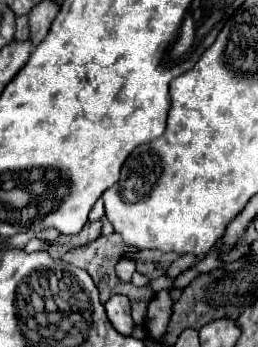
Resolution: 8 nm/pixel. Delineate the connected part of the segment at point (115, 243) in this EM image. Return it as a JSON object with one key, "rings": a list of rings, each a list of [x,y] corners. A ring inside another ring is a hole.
{"rings":[[[114,232],[110,236],[98,236],[94,242],[66,252],[64,262],[84,268],[90,274],[96,288],[100,290],[100,302],[104,304],[114,294],[124,294],[130,298],[132,284],[130,282],[122,284],[114,272],[114,266],[126,252],[138,252],[138,250],[126,246],[122,242],[122,236]]]}

